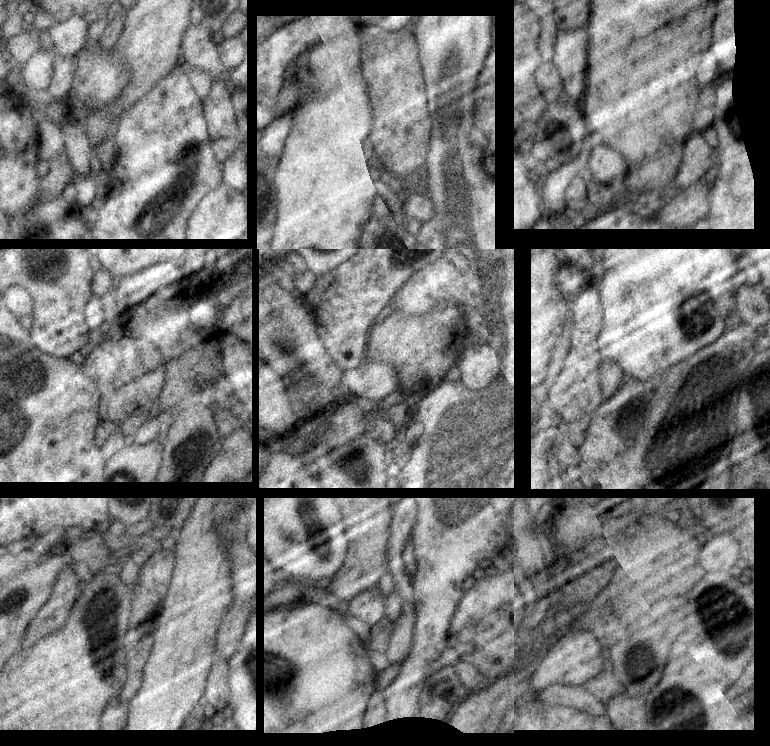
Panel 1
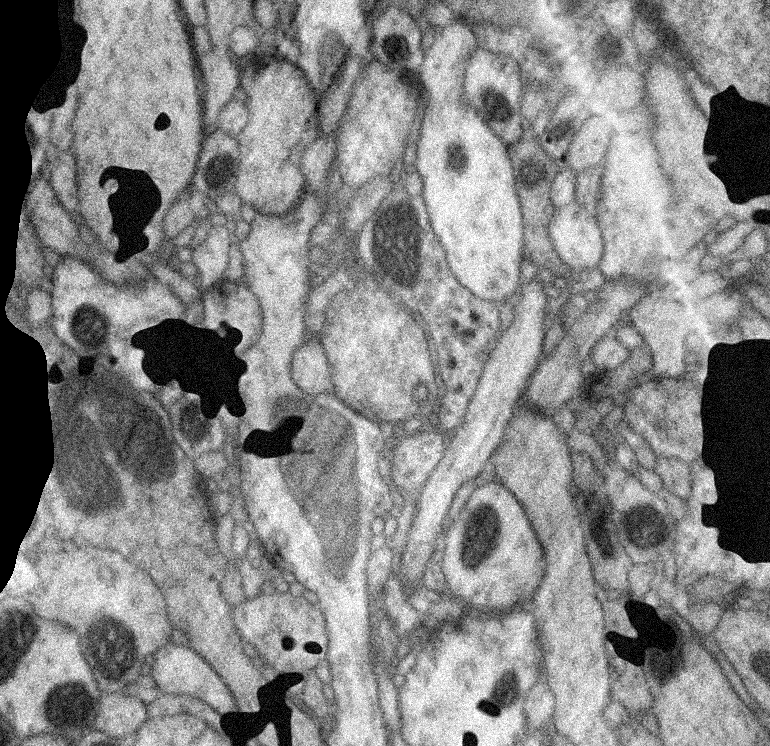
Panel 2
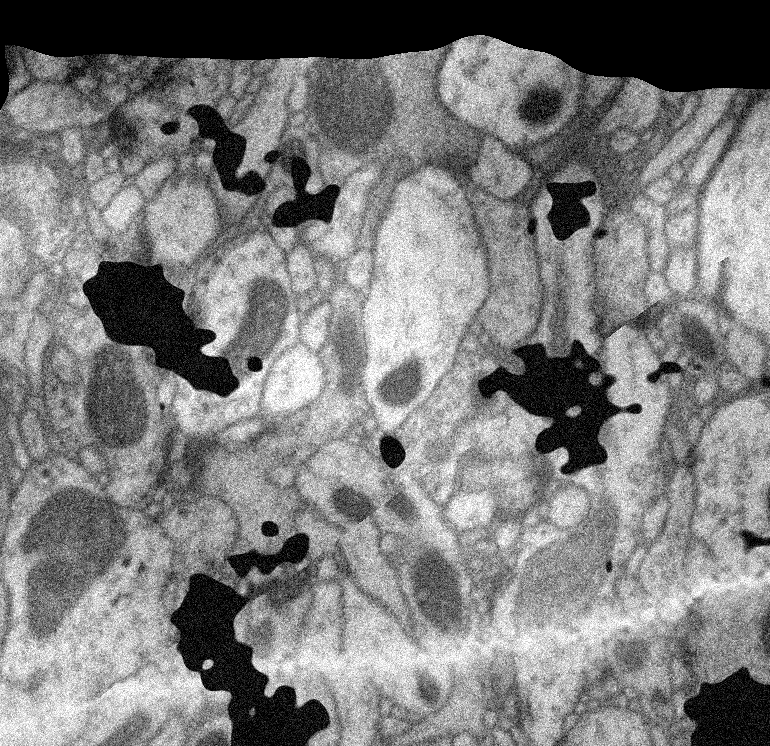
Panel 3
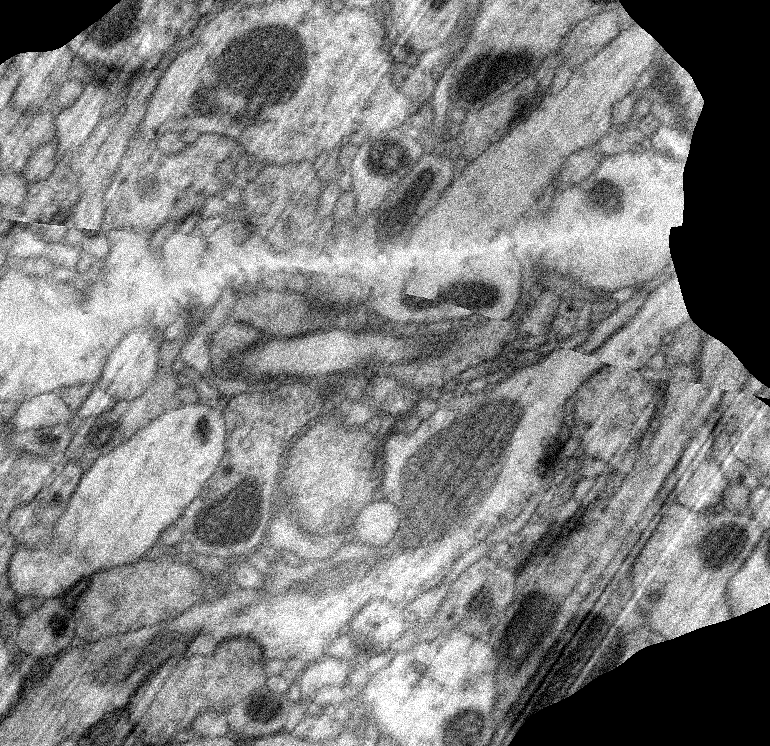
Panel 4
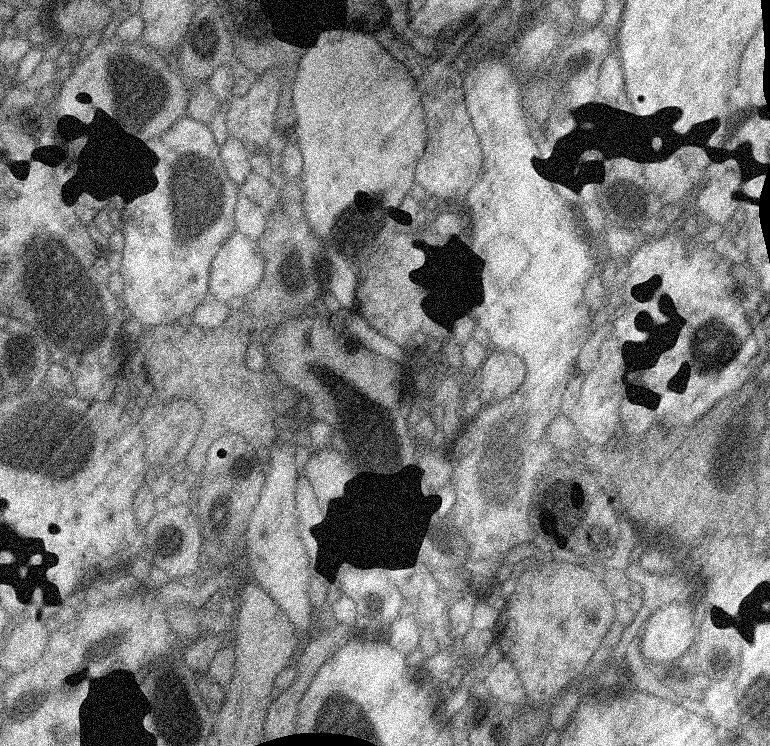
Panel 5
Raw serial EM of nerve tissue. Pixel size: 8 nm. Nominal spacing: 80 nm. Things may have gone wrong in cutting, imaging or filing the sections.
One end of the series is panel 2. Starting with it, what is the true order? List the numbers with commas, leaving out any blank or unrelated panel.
2, 4, 1, 3, 5

